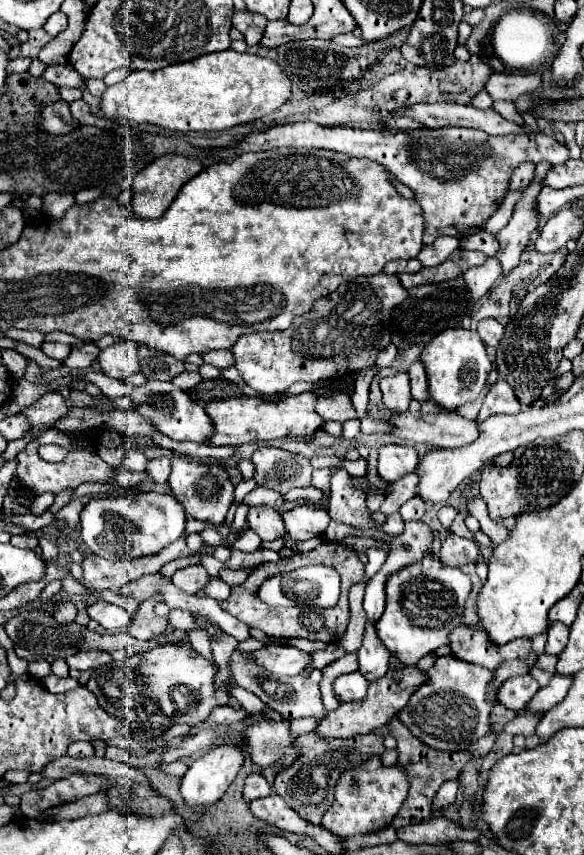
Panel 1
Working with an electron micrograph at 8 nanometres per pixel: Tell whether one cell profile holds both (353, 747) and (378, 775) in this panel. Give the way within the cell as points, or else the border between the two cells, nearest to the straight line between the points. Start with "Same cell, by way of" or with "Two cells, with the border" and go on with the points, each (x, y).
Two cells, with the border (321, 824), (328, 808), (334, 803), (334, 792), (341, 775), (347, 771), (355, 770), (364, 760), (380, 756)

